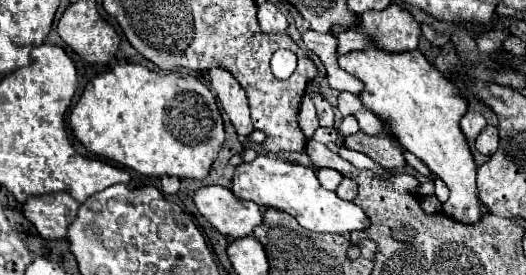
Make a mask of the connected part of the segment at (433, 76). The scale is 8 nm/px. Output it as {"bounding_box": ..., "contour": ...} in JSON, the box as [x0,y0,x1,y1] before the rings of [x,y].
{"bounding_box":[338,48,484,224],"contour":[[[376,48],[362,52],[349,52],[338,58],[338,63],[348,74],[358,76],[364,84],[360,100],[376,116],[384,118],[392,126],[392,134],[398,142],[420,158],[436,178],[440,178],[448,190],[450,198],[442,204],[442,212],[450,214],[454,220],[464,224],[482,222],[484,214],[480,210],[478,190],[476,190],[476,164],[468,148],[466,136],[462,136],[460,120],[468,110],[466,98],[460,90],[446,80],[422,54],[420,50],[390,54]]]}

